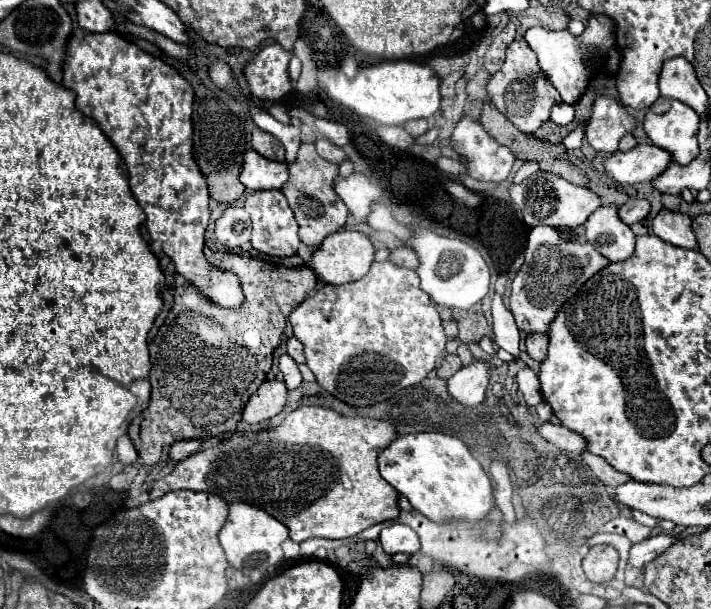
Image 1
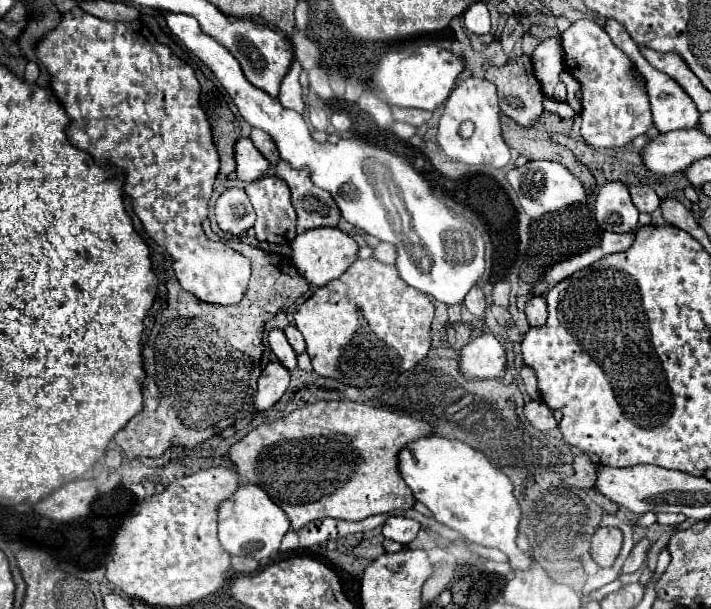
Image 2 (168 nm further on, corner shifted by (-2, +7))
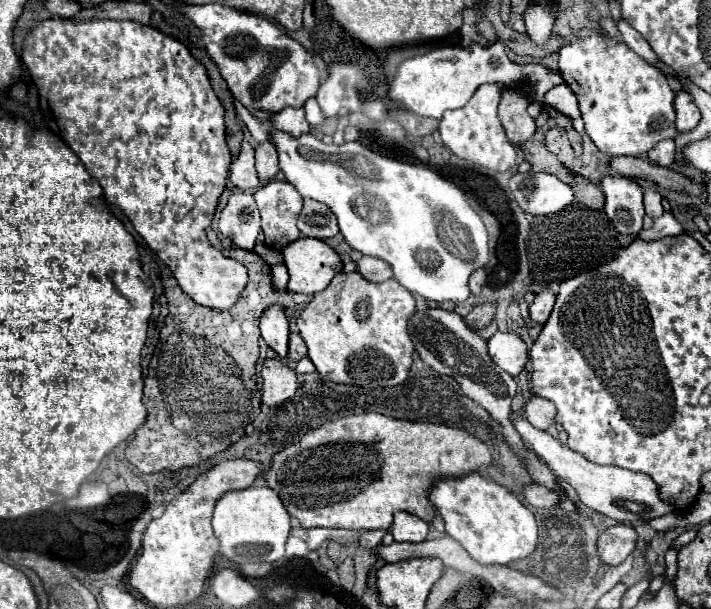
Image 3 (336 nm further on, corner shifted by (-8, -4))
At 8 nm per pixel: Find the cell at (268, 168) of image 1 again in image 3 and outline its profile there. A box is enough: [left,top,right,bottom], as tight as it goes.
[230,142,260,192]

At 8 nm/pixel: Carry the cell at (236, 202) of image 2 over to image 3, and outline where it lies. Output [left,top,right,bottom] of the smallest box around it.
[218,192,260,250]

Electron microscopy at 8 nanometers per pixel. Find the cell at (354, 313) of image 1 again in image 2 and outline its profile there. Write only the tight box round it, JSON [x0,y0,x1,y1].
[294,257,434,387]

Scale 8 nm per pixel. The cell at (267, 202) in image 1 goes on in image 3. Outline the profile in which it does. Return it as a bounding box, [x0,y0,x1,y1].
[254,180,302,250]

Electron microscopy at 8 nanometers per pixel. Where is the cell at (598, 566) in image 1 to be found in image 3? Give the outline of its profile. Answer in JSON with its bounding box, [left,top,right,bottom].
[598,526,636,566]

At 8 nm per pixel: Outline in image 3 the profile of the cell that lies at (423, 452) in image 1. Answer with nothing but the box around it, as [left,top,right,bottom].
[428,472,538,564]

